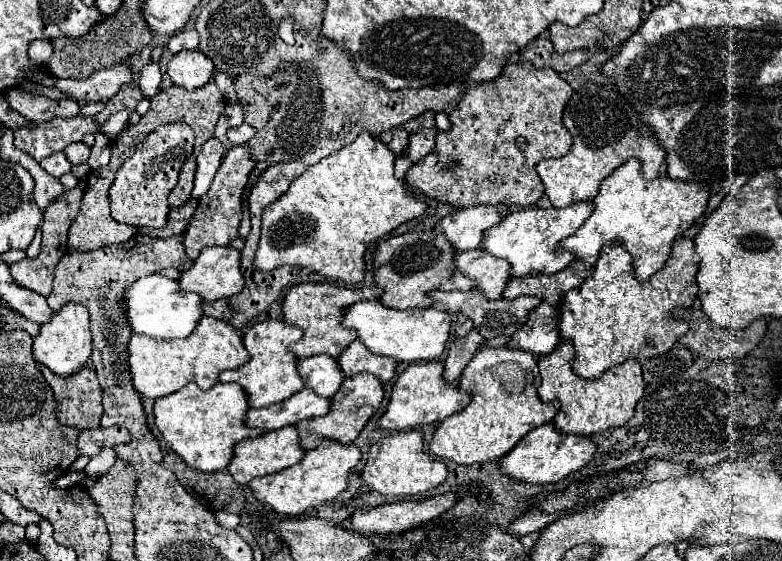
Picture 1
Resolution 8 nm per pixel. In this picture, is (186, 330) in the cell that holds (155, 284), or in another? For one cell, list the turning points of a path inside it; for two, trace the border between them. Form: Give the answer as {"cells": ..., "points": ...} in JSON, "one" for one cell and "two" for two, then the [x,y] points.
{"cells":"one","points":[[166,307]]}

